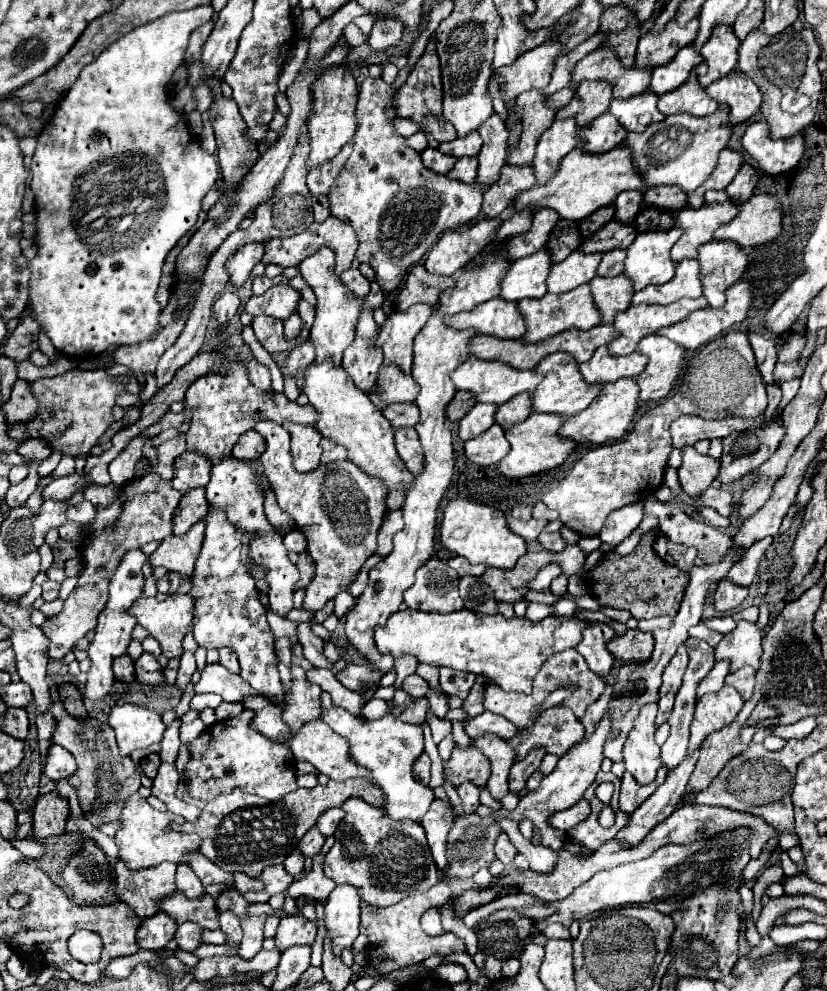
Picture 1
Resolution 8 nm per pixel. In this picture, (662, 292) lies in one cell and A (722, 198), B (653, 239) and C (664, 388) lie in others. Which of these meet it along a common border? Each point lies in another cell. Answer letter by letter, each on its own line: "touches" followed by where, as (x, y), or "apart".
A: touches (686, 258)
B: touches (660, 283)
C: apart

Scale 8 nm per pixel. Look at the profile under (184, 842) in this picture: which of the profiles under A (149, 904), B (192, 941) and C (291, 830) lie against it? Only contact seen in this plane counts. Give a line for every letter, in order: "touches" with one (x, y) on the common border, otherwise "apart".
A: touches (146, 867)
B: apart
C: touches (180, 831)

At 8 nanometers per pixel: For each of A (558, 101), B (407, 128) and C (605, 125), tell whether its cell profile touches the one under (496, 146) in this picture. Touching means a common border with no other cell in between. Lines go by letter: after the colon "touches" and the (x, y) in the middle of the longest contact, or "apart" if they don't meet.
A: apart
B: apart
C: apart

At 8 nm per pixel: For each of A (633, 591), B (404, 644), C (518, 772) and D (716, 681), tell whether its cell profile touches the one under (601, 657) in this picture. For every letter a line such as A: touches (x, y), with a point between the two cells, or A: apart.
A: apart
B: touches (582, 635)
C: apart
D: apart

